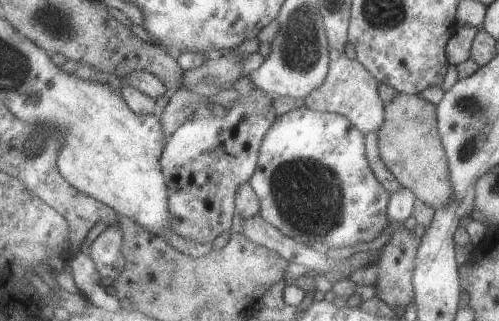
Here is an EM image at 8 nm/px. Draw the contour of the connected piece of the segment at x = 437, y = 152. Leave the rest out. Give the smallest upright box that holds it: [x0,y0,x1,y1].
[376,93,451,209]

